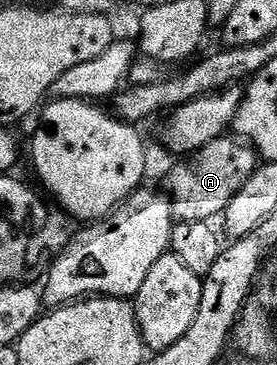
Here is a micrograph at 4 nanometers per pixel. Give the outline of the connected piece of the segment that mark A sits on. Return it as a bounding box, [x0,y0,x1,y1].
[165,134,257,222]

